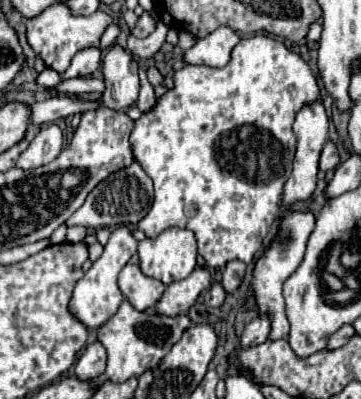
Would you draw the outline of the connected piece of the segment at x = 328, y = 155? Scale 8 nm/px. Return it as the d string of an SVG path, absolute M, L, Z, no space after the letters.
M326 143L324 149L322 149L322 155L320 155L320 169L322 171L332 171L336 169L336 165L340 163L340 157L338 157L338 149L334 147L334 143Z

